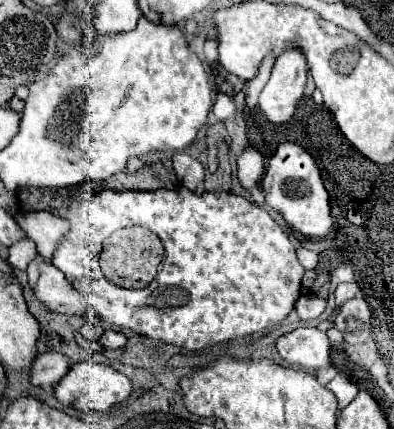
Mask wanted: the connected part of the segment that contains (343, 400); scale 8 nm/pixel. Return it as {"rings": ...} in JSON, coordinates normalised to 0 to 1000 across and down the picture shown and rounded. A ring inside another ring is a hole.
{"rings":[[[858,869],[853,883],[843,883],[832,897],[827,897],[832,911],[843,911],[858,930],[858,953],[873,953],[904,921],[909,921],[909,902],[888,888],[888,879],[878,869]]]}

